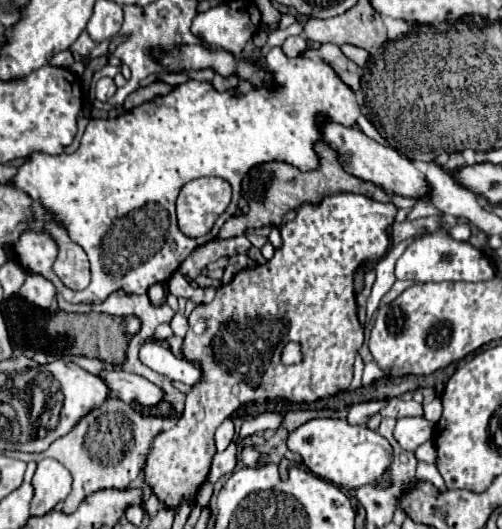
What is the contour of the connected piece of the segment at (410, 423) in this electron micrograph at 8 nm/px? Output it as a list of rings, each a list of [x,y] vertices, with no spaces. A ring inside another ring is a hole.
[[[400,418],[396,422],[394,436],[406,450],[416,450],[420,444],[430,440],[434,434],[434,424],[426,418]]]

